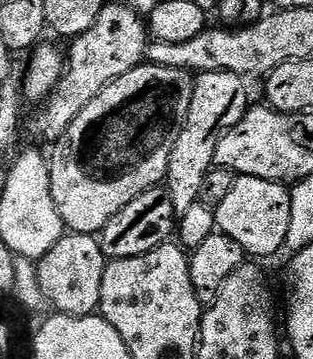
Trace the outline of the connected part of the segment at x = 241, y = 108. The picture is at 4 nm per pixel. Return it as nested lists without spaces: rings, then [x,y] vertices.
[[[208,72],[193,79],[188,120],[176,140],[176,148],[172,148],[164,183],[172,196],[175,211],[187,210],[199,202],[200,184],[204,184],[204,176],[208,176],[215,165],[217,145],[230,129],[240,124],[246,114],[248,102],[246,86],[242,82],[245,81],[239,75],[228,72]]]

